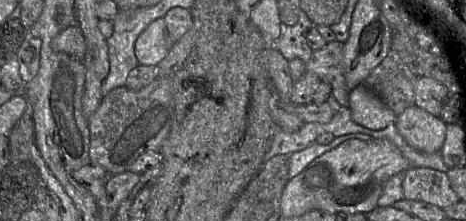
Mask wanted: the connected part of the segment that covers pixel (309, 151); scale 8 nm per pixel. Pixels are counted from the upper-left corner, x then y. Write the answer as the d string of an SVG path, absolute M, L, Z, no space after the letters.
M351 133L338 137L335 136L334 140L327 145L321 145L315 141L307 148L301 151L296 151L289 156L289 178L291 179L295 177L301 173L313 160L336 148L349 139L370 141L375 138L372 138L369 135L363 133Z

